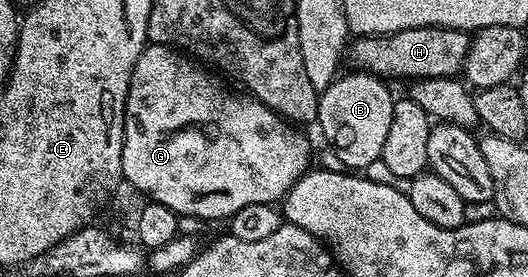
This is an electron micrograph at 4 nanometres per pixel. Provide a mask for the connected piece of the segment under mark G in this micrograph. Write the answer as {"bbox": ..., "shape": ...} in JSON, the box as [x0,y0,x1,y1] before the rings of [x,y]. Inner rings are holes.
{"bbox":[123,43,313,222],"shape":[[[148,43],[143,53],[137,58],[133,66],[133,74],[127,91],[127,105],[123,111],[123,178],[129,185],[132,184],[139,192],[147,195],[148,201],[169,206],[169,210],[178,212],[180,216],[191,215],[204,222],[219,220],[222,216],[231,216],[242,208],[251,208],[254,204],[278,205],[287,191],[302,178],[303,173],[308,171],[310,162],[313,160],[313,148],[302,136],[298,127],[292,126],[282,116],[276,114],[272,108],[265,106],[260,100],[250,94],[238,96],[227,88],[222,88],[206,67],[200,66],[194,59],[188,58],[182,51],[167,47],[166,44]]]}

